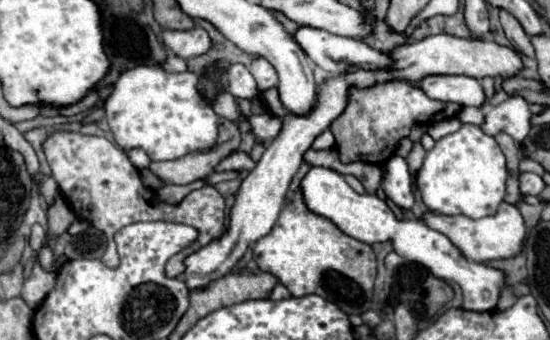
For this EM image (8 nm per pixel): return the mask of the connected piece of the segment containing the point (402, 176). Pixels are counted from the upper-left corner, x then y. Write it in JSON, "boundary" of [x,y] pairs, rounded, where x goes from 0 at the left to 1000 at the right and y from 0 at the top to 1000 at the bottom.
{"boundary":[[[725,456],[711,462],[711,474],[704,474],[704,485],[722,485],[722,497],[707,497],[700,526],[693,532],[693,550],[700,562],[700,574],[729,615],[751,615],[755,603],[755,579],[751,579],[751,532],[744,515],[744,491],[740,474]]]}

